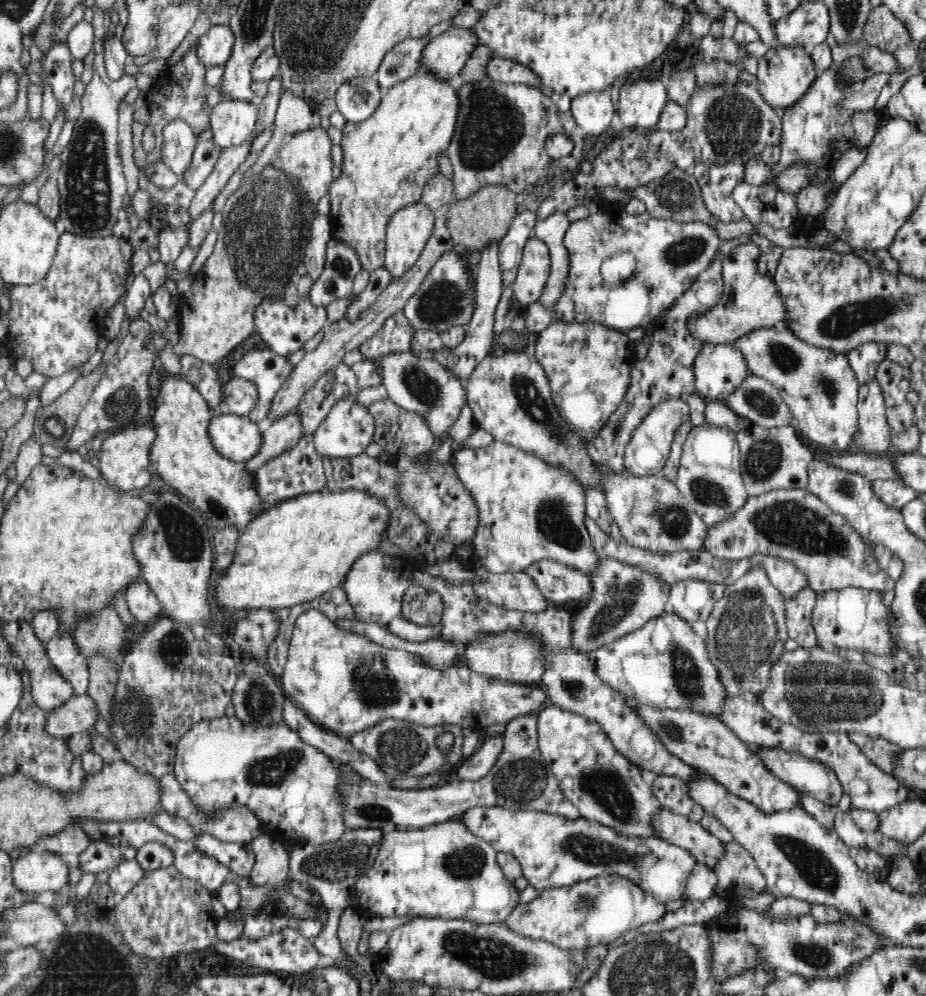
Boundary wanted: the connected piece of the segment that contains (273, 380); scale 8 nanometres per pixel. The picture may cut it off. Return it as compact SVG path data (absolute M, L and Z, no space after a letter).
M270 349L248 352L232 370L234 376L254 381L258 389L258 402L247 416L255 423L267 416L270 404L287 376L294 371L286 357Z

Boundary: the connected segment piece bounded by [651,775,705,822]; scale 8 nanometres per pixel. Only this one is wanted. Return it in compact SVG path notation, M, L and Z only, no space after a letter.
M658 775L651 788L661 807L668 811L686 815L694 822L699 822L705 814L701 804L690 799L688 784L680 778Z

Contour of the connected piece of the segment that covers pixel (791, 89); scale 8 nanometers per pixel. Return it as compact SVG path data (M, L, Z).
M804 46L768 48L766 54L758 59L756 78L762 96L770 106L785 109L796 99L804 96L804 92L811 88L817 76L817 69L813 63L811 53Z

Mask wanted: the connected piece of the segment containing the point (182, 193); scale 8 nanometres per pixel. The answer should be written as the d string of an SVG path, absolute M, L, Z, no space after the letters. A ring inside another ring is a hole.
M140 172L138 182L140 190L146 190L160 206L178 205L180 210L188 209L196 195L196 191L184 181L178 181L172 188L162 189L162 187L156 187L156 184L152 181L148 181L144 174Z

